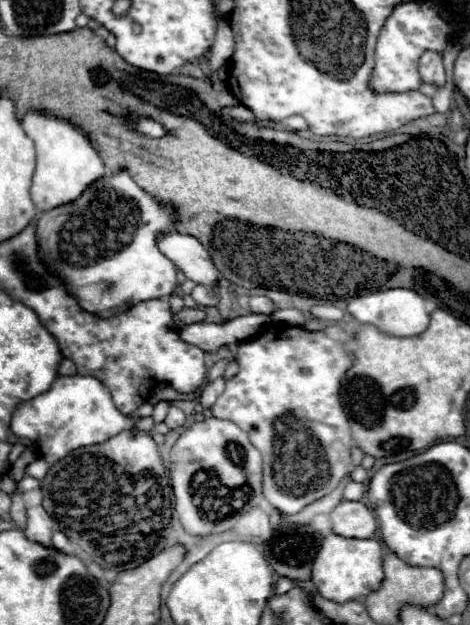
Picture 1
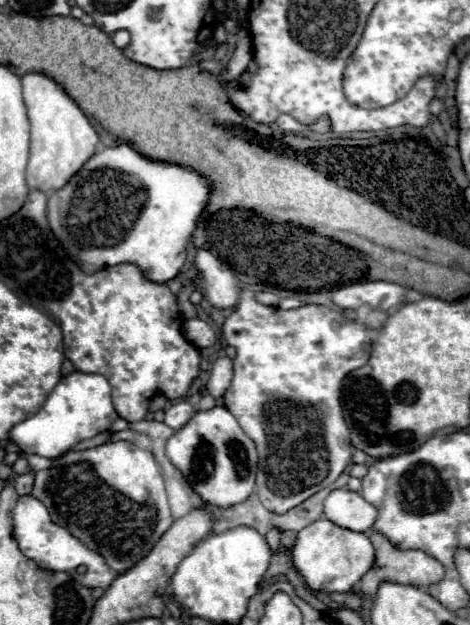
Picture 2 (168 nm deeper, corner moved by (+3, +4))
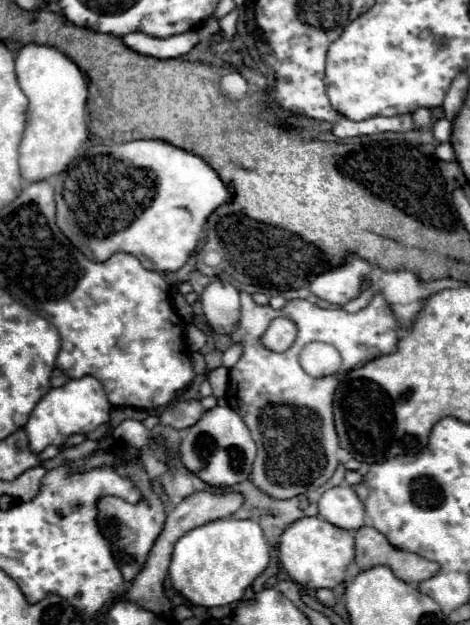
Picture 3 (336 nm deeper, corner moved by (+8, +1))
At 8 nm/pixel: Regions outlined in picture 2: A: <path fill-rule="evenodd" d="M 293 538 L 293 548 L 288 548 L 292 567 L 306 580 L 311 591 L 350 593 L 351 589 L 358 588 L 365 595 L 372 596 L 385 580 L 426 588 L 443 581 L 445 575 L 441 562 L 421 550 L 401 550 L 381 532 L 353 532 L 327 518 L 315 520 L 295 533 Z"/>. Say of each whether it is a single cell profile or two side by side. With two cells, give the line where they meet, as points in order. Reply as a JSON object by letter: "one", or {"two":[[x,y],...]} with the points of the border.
{"A":{"two":[[367,534],[373,547],[373,563],[360,578],[357,584],[358,587]]}}

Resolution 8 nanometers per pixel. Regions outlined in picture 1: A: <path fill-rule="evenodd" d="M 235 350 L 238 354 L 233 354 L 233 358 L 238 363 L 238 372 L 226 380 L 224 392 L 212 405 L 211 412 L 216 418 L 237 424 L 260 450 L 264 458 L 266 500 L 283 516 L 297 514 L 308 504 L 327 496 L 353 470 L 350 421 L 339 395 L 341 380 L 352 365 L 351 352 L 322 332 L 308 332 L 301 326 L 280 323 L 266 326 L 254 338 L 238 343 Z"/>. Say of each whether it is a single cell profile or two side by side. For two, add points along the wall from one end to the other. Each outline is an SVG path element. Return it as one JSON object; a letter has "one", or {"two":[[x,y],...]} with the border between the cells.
{"A":"one"}

